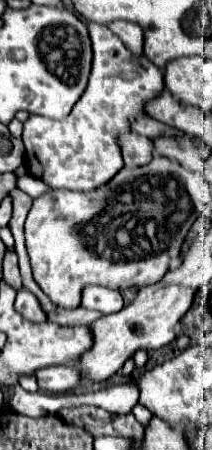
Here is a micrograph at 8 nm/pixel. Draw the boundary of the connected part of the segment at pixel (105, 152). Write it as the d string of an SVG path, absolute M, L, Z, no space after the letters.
M89 22L93 50L87 91L75 103L71 115L61 121L29 115L23 125L25 167L51 189L93 191L123 169L119 135L131 133L131 121L145 113L143 105L157 99L165 85L159 69L141 55L139 59L107 27Z

